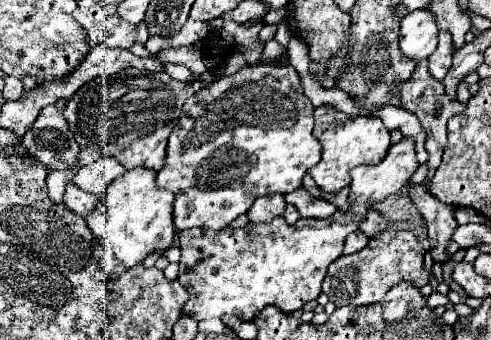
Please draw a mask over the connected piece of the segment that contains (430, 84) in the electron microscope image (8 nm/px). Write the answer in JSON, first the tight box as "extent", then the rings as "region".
{"extent":[398,60,466,186],"region":[[[424,60],[422,64],[418,64],[418,68],[414,70],[414,76],[404,82],[402,86],[398,86],[398,96],[402,100],[402,108],[406,108],[408,112],[414,112],[426,132],[426,152],[428,152],[428,174],[426,174],[426,182],[424,186],[430,184],[436,168],[440,166],[440,160],[442,160],[442,150],[446,146],[446,122],[448,118],[452,118],[454,114],[458,112],[464,112],[466,110],[466,104],[458,102],[458,100],[450,100],[442,88],[442,82],[434,80],[434,76],[430,76],[428,72],[428,62]]]}

